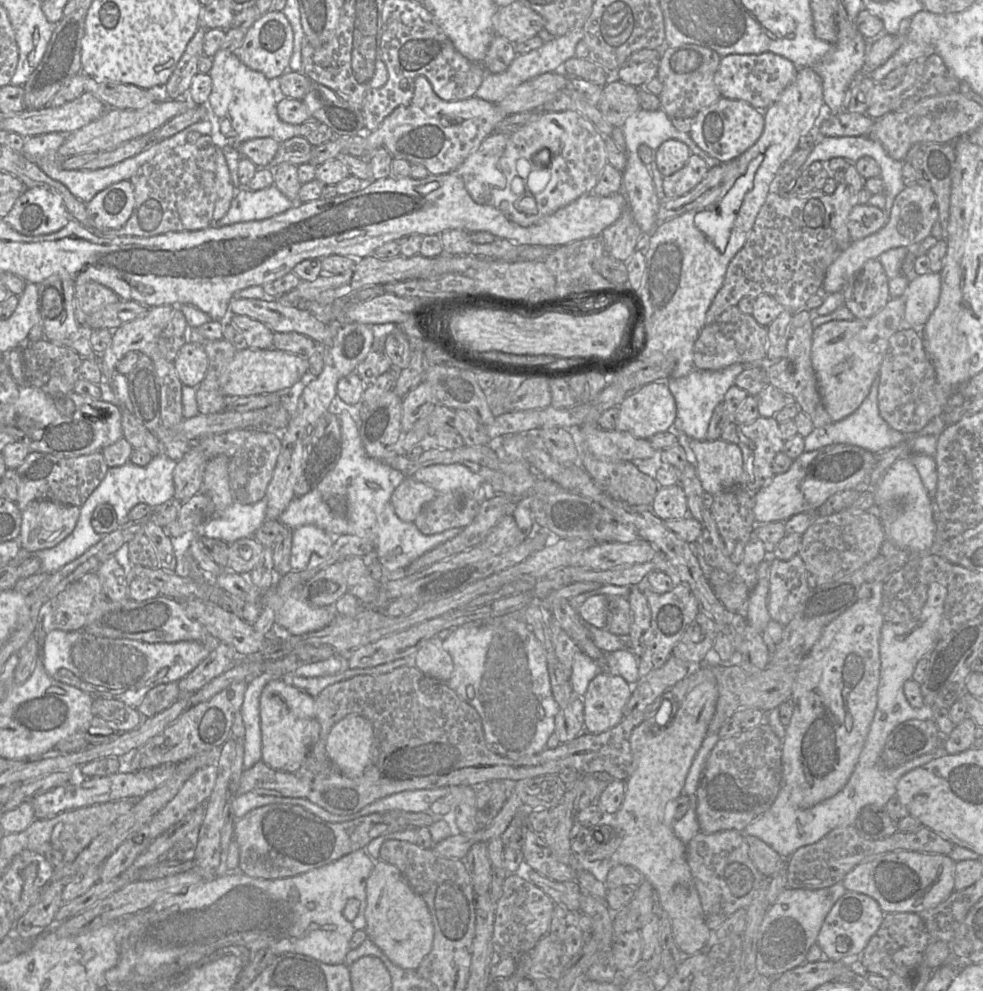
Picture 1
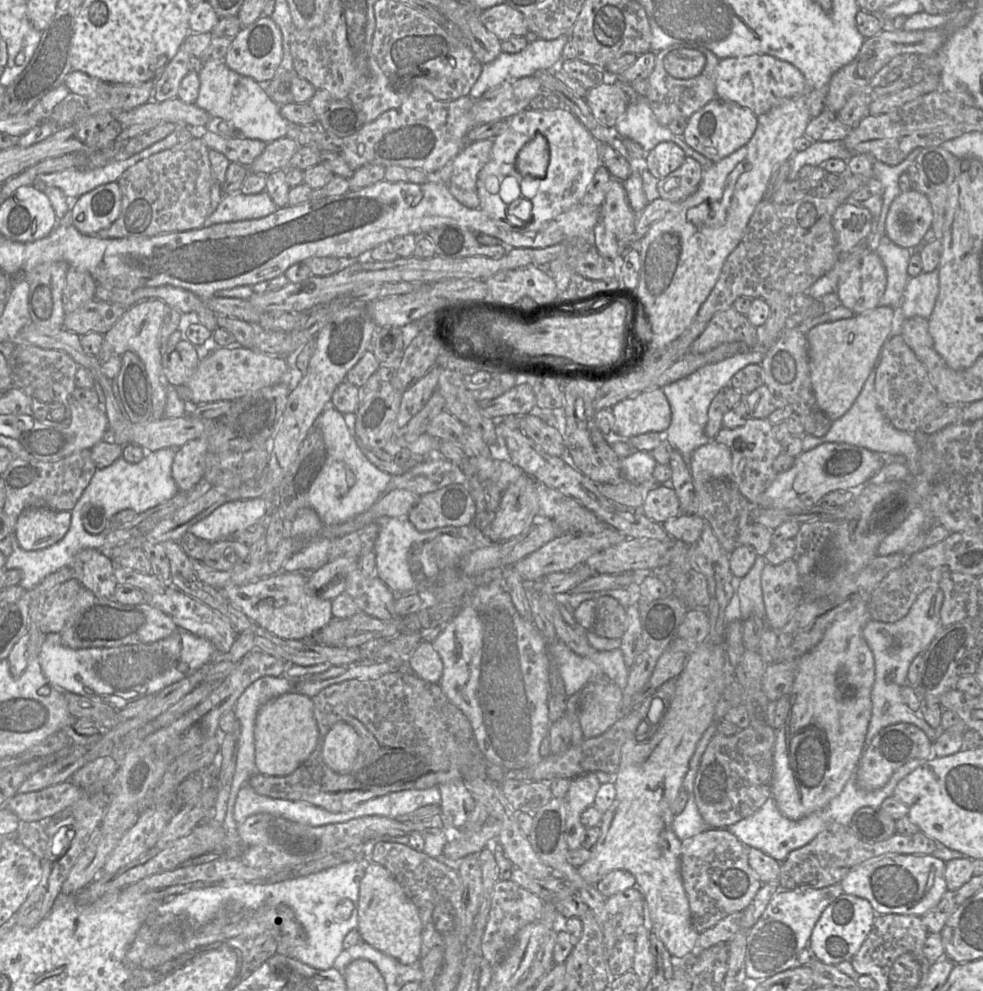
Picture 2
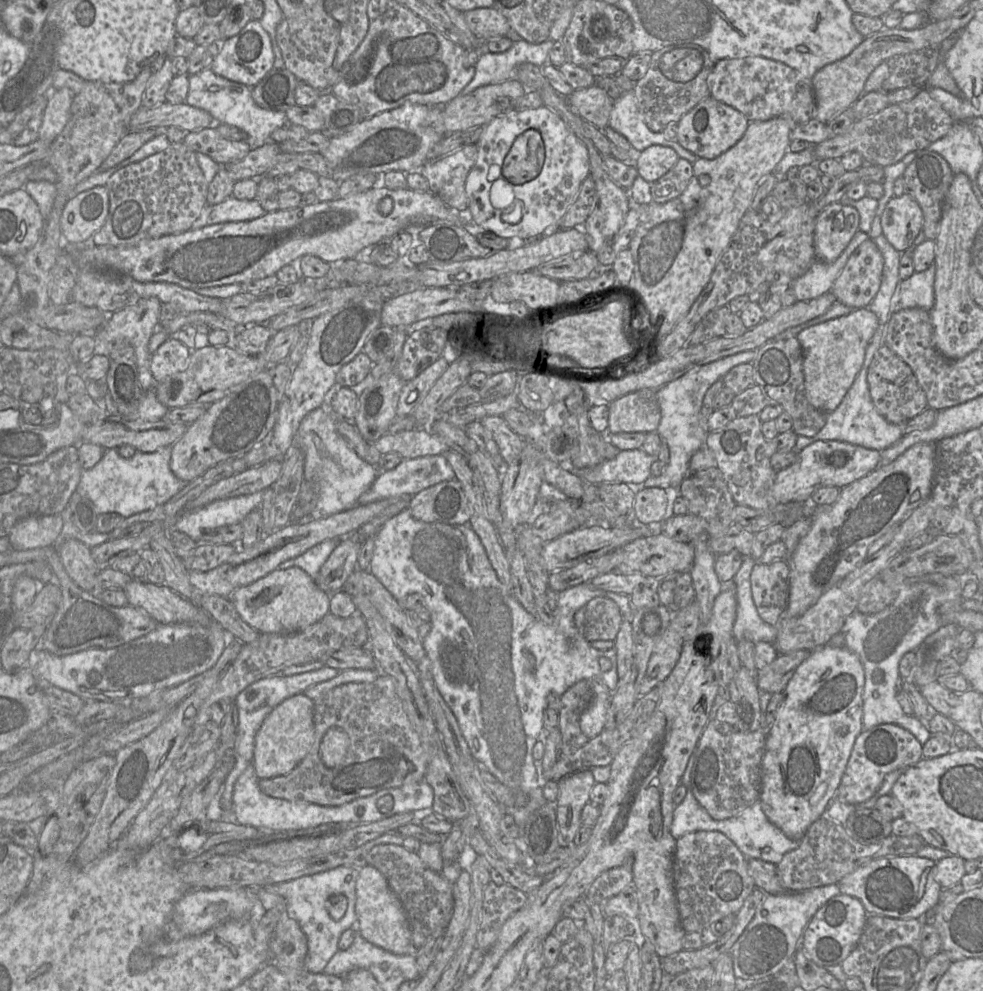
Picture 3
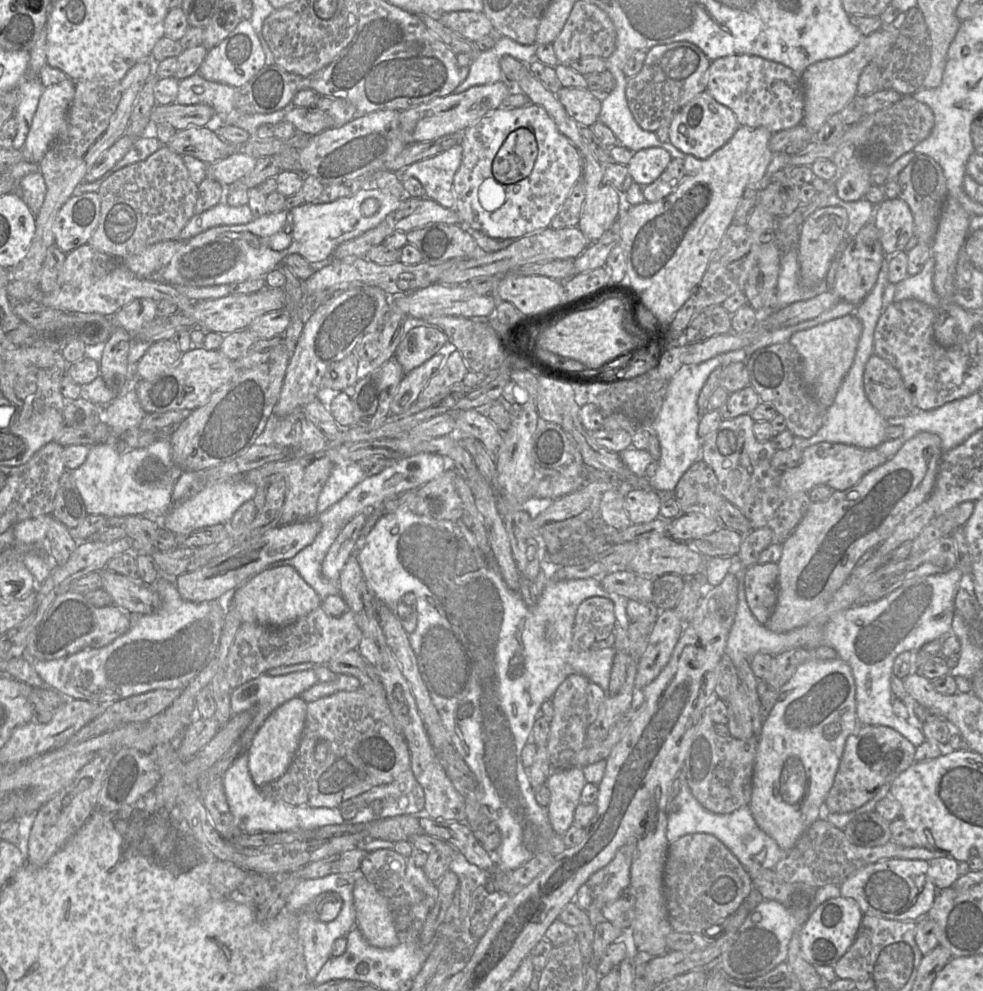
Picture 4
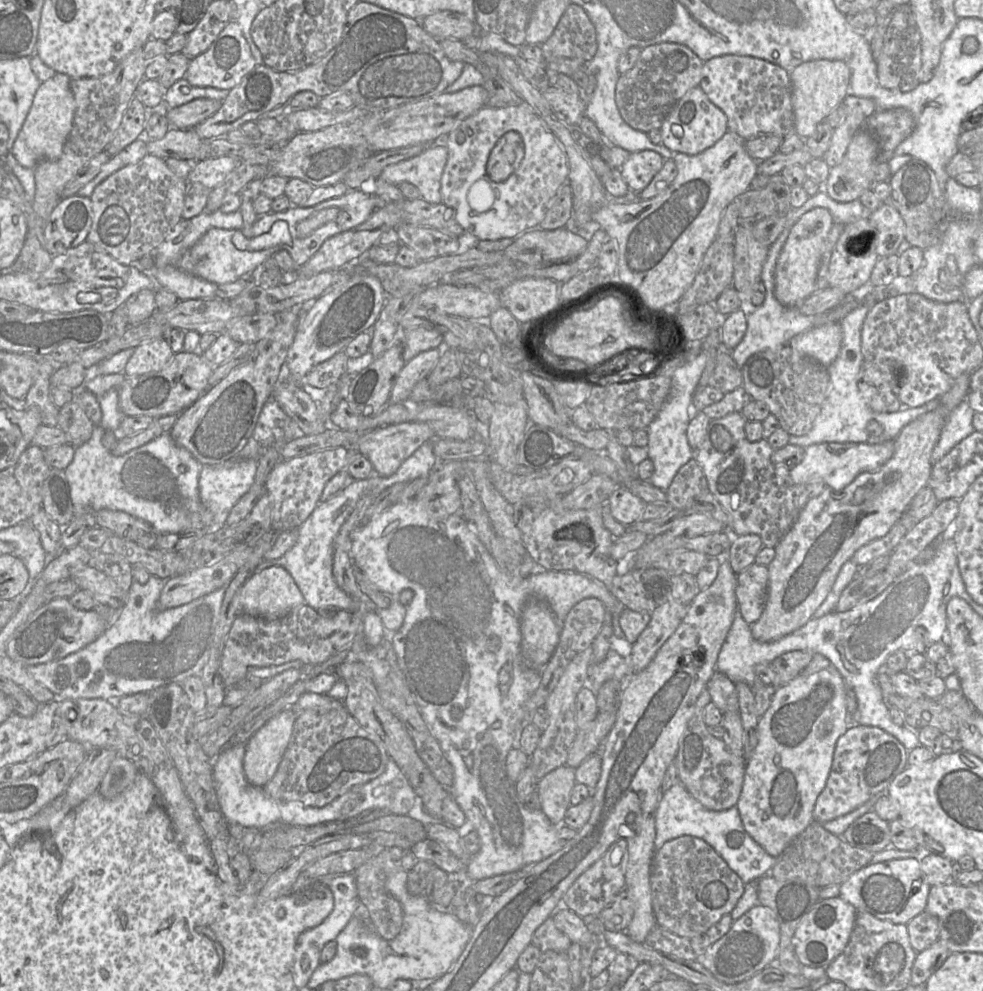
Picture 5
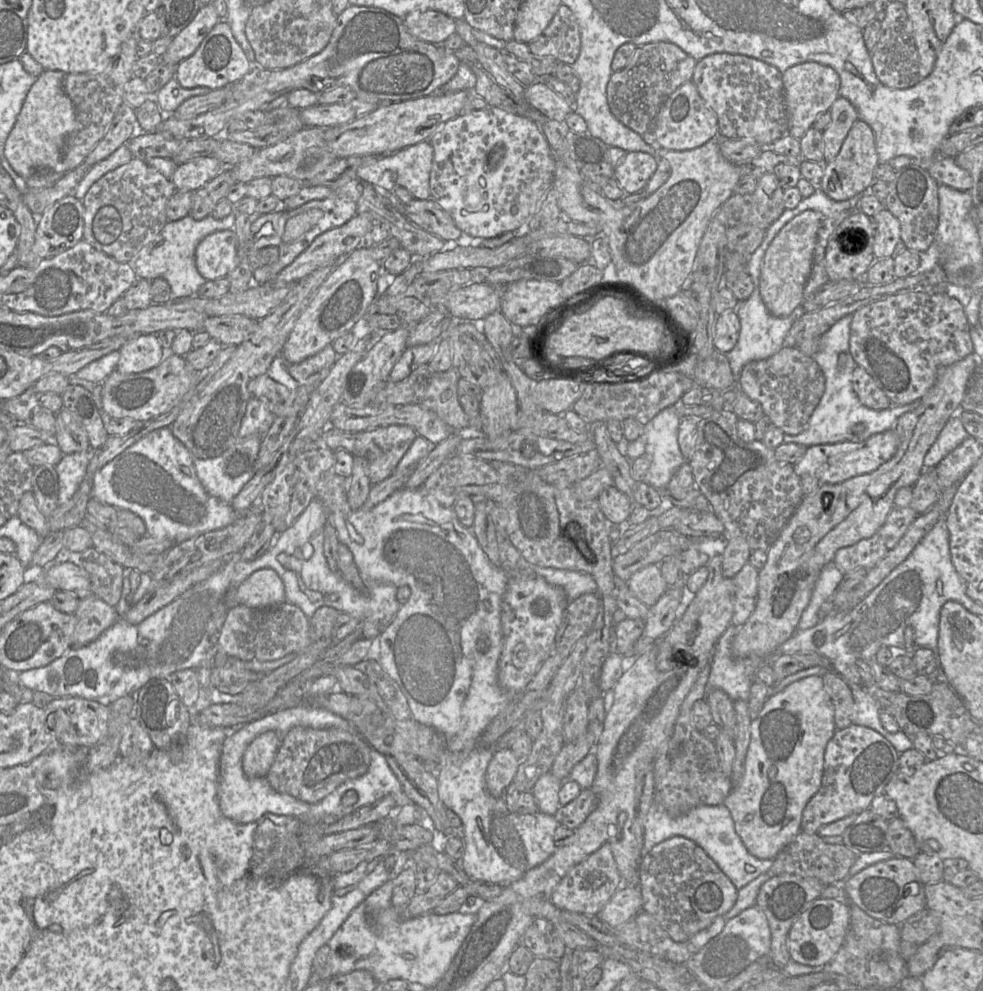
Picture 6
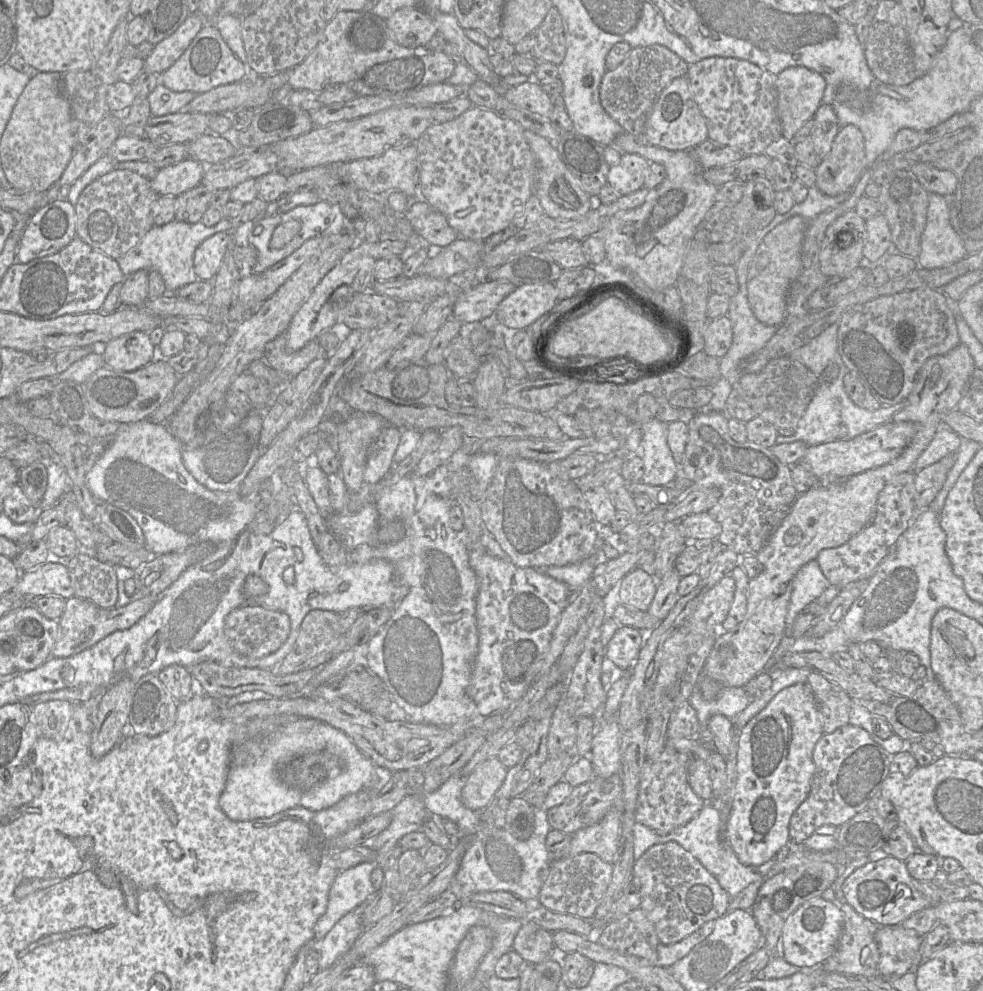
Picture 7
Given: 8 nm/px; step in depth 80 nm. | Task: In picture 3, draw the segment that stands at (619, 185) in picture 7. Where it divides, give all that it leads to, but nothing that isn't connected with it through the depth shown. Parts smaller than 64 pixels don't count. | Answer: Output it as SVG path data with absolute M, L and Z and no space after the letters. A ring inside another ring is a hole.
M652 145L635 154L634 166L638 176L653 183L670 171L679 159L672 148Z

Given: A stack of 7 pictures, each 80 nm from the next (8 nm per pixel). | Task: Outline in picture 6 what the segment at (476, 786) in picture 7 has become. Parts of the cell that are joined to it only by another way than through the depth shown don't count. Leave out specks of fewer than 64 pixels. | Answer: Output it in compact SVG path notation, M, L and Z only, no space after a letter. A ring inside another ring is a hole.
M509 748L496 749L490 760L485 780L488 792L494 797L501 797L516 772L520 761Z

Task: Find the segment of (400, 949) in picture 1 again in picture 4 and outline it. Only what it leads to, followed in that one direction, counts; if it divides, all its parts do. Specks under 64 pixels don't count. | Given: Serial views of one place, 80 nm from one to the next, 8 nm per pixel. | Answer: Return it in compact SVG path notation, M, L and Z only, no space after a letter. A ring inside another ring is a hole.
M364 876L354 885L355 927L374 947L388 949L400 944L386 898Z

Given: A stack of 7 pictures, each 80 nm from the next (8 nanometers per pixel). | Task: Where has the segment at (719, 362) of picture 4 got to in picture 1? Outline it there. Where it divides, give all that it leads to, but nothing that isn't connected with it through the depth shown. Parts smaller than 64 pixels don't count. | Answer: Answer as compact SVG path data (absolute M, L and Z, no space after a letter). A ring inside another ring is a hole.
M741 363L710 371L693 369L680 378L669 378L666 383L676 403L676 418L673 429L696 440L705 440L715 407L724 399L725 393L734 385L736 377L751 366Z

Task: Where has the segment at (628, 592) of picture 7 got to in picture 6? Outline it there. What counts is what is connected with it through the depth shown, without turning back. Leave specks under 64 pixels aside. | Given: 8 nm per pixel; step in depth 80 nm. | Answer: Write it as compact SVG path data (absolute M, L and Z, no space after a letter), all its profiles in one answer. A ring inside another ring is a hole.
M659 564L644 566L626 582L630 592L648 607L656 604L667 589Z

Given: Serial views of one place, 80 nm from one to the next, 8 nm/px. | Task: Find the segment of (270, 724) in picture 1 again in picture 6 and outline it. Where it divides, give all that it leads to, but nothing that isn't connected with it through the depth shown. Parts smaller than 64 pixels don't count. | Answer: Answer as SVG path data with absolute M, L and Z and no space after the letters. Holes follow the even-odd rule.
M275 731L258 735L242 756L243 771L247 777L266 777L281 746L282 737Z

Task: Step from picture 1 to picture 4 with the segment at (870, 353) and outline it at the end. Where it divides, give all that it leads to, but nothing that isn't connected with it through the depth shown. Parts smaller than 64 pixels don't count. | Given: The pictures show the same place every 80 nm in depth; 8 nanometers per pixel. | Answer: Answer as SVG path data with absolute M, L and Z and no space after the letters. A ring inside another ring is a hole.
M853 314L798 331L789 343L802 358L802 376L816 400L826 409L834 402L837 391L853 364L862 332L860 320Z

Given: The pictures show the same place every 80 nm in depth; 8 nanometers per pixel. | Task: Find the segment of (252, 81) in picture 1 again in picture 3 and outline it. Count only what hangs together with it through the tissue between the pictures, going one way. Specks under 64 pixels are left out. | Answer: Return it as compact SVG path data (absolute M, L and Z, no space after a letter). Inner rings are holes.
M210 68L189 75L189 90L185 103L207 111L221 124L242 129L252 147L260 147L270 140L271 133L288 123L284 111L272 111L259 107L252 98L251 88L215 74Z

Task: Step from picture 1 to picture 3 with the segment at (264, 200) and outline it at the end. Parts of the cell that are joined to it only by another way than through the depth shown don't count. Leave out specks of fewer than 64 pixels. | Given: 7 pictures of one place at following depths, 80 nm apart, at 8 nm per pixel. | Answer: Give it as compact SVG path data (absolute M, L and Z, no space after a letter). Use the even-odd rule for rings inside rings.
M230 196L219 204L206 205L200 216L193 222L190 230L225 222L250 221L265 213L256 199L239 200Z

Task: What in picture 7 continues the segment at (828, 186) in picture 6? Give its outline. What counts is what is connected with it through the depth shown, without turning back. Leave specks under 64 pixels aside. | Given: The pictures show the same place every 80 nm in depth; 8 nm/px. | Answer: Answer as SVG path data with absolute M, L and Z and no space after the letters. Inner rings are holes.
M854 125L842 126L830 152L815 168L816 186L828 196L850 191L866 169L864 138Z

